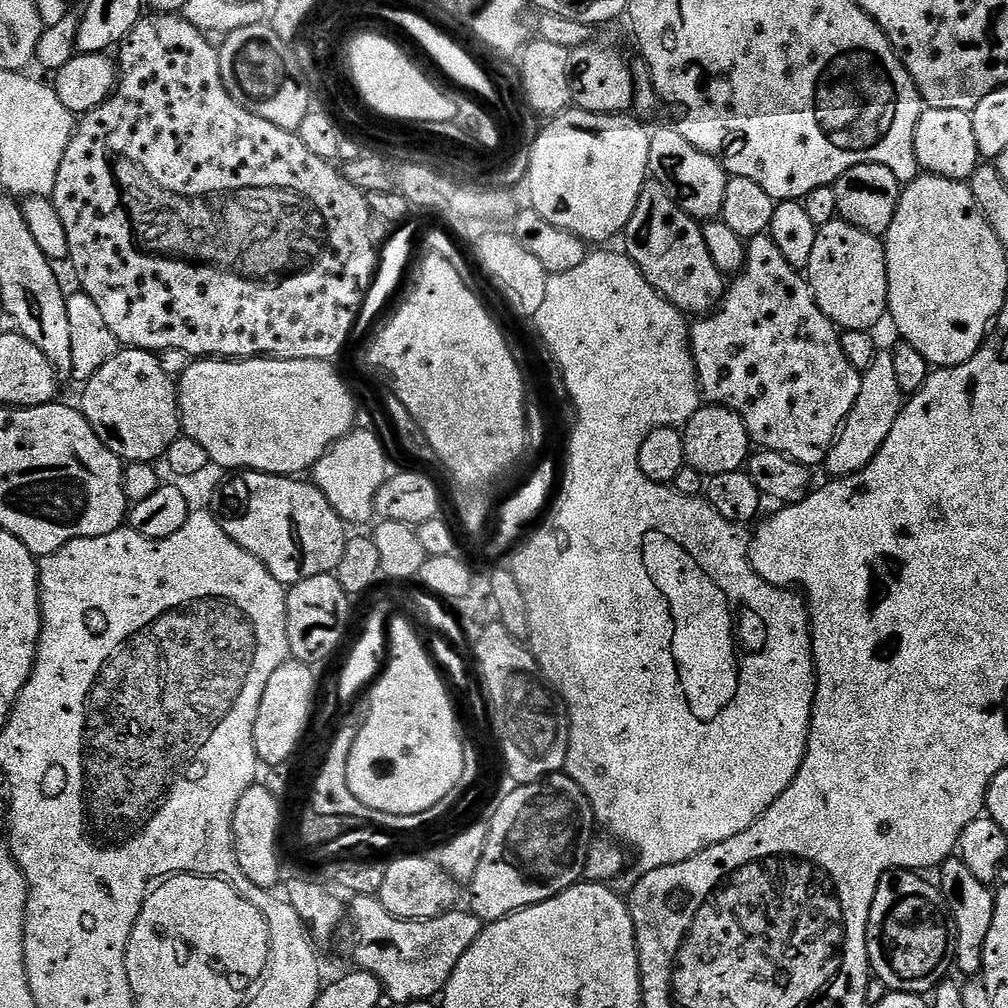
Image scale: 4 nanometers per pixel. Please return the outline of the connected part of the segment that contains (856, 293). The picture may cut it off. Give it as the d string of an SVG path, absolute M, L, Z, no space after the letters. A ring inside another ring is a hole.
M839 218L831 220L826 226L816 229L814 250L810 254L806 279L818 302L818 310L822 310L822 314L826 314L826 318L830 318L837 329L845 332L850 330L866 332L875 329L874 326L880 319L885 319L888 311L888 267L881 237L866 230L858 230L858 226L850 226Z

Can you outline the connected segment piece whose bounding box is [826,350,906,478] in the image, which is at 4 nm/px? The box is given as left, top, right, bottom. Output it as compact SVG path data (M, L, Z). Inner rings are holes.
M877 351L870 370L862 373L860 378L860 389L858 390L858 402L850 410L850 414L840 427L840 434L832 444L828 452L826 469L828 476L839 478L849 476L858 470L862 470L882 450L882 442L890 435L890 429L894 422L898 422L898 414L906 403L906 393L902 386L898 386L898 378L894 371L894 358L891 351Z

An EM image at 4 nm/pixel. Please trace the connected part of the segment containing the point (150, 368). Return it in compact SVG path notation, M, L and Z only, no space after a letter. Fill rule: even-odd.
M124 348L116 353L98 374L91 376L83 385L84 397L78 401L78 407L90 422L94 434L102 438L102 442L116 456L125 462L156 462L167 453L168 448L181 435L180 401L178 384L173 377L162 370L159 355L144 352L140 348Z

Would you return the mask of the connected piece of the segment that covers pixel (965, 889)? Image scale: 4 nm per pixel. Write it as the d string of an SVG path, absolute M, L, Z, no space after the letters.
M953 858L951 860L945 860L943 864L940 865L938 869L938 875L940 875L940 880L938 879L938 887L940 892L944 896L944 901L948 907L948 914L952 918L954 925L954 939L956 941L956 955L954 957L954 968L958 973L961 972L961 977L964 978L976 978L981 975L984 966L984 947L986 946L986 934L990 934L990 922L994 922L994 910L996 909L996 898L993 889L989 885L983 884L978 878L974 878L974 874L970 874L970 866L966 866L966 862L959 858Z

